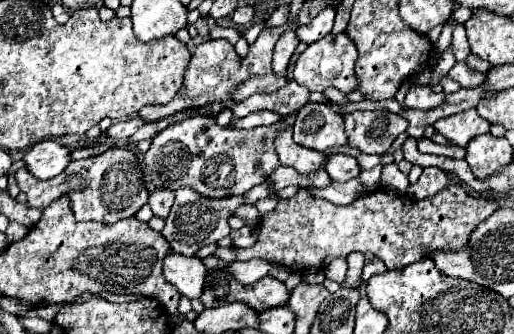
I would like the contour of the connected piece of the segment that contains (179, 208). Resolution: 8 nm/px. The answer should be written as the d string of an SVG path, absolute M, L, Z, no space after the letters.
M180 187L176 191L176 199L172 205L172 211L166 219L166 225L162 229L166 241L170 243L174 253L180 253L184 257L192 257L200 247L216 243L218 239L226 237L230 233L228 217L234 213L236 207L244 203L244 197L224 197L224 199L208 199L190 187Z

